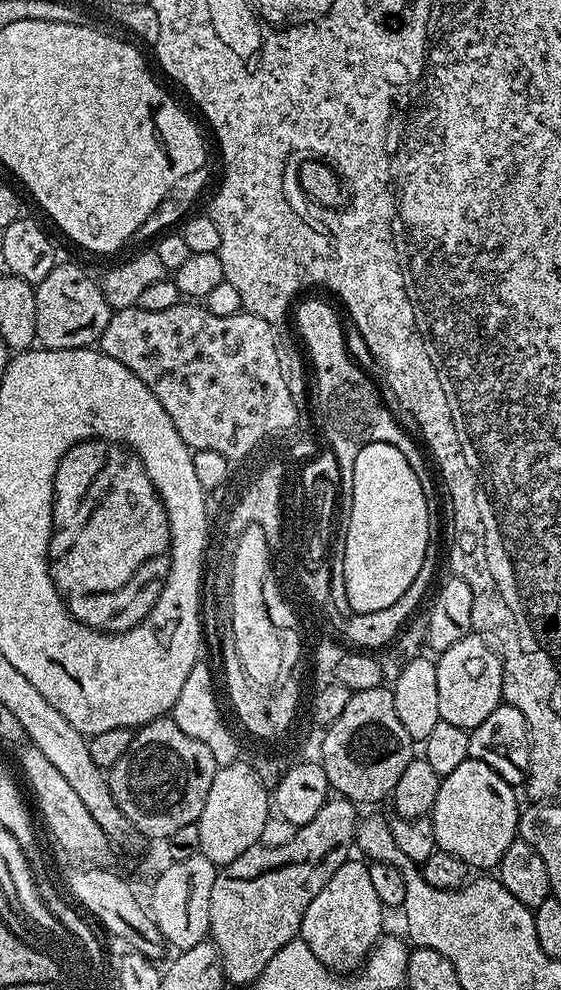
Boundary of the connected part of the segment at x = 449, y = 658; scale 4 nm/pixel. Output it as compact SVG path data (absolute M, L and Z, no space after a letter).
M469 634L462 642L454 642L450 650L439 653L436 660L438 674L438 714L442 720L469 730L478 727L502 702L502 674L504 663L491 643L479 634Z

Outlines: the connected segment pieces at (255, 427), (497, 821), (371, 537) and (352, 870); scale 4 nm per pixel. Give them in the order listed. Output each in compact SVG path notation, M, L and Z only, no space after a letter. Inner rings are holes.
M181 302L170 306L170 310L142 310L141 308L118 308L115 309L106 322L106 330L102 330L98 341L99 351L104 352L110 358L122 362L126 370L138 374L142 382L162 402L162 410L170 414L170 422L174 422L174 430L182 434L182 442L186 442L193 450L214 450L222 454L228 461L236 462L243 456L248 456L267 436L272 436L275 432L284 432L287 428L292 428L296 424L296 400L292 397L292 388L288 385L288 380L284 377L284 364L280 361L280 352L276 349L277 329L270 322L258 318L252 312L241 310L238 314L230 314L226 318L218 318L218 314L210 314L210 310L204 308L200 302Z
M464 760L462 766L441 779L438 798L434 798L430 819L437 849L461 859L469 869L495 869L502 862L502 854L506 854L510 842L518 839L522 804L516 801L516 792L517 789L490 770L486 762Z
M373 444L372 448L362 446L364 452L358 453L354 458L354 470L356 484L352 487L352 503L347 509L348 512L348 533L344 536L344 550L342 556L347 561L348 594L351 596L353 613L367 612L369 614L378 610L386 610L386 606L394 606L398 598L402 598L405 590L410 590L410 582L414 582L416 568L420 568L420 556L424 556L424 496L420 496L420 484L416 484L416 476L408 472L408 464L404 464L404 456L401 452L392 452L392 448L384 448L384 444Z
M349 858L334 871L302 914L298 936L314 950L318 962L337 974L348 974L363 965L368 953L376 947L376 941L381 939L385 931L384 915L386 909L370 882L368 864L360 858Z

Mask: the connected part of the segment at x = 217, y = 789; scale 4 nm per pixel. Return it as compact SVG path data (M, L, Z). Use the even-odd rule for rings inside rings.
M237 762L234 764L225 764L223 766L217 767L216 773L214 774L214 782L210 782L210 794L206 794L206 806L202 806L202 814L199 818L200 825L200 851L199 855L210 858L210 862L217 866L223 866L228 863L234 862L239 855L245 854L246 850L250 850L251 847L259 845L262 838L260 835L264 832L264 827L268 824L268 808L270 812L270 792L269 789L264 788L262 782L258 778L258 774L252 768L251 763L248 762Z

